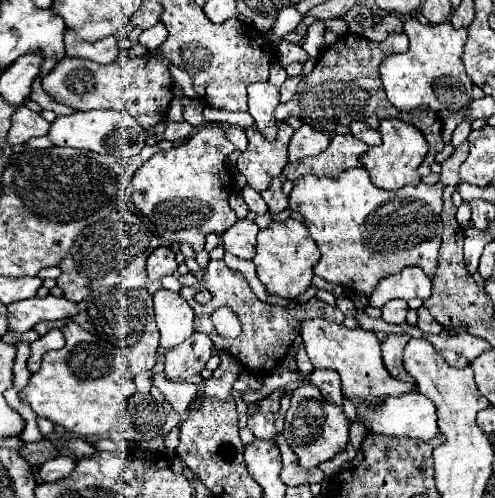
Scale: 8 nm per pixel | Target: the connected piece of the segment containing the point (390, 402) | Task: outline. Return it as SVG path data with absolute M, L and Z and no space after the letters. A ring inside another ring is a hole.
M418 391L404 393L400 397L390 397L376 409L362 407L358 413L360 413L360 419L368 425L368 429L372 433L380 433L380 435L388 435L388 437L414 437L420 441L432 441L438 433L436 407L428 397L424 397Z

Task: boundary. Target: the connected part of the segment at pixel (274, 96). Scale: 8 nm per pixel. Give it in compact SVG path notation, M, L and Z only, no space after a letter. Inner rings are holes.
M270 83L248 85L248 113L254 117L258 131L274 141L278 133L278 123L274 119L274 109L278 107L278 87Z

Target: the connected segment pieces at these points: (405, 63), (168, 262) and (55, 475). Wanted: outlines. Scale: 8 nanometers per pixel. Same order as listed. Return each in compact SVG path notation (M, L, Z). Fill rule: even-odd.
M412 17L404 23L404 33L410 39L410 49L406 53L386 57L380 65L380 75L388 101L398 111L450 109L450 113L456 113L464 105L468 105L472 101L472 81L462 65L462 49L466 45L468 31L454 29L448 21L442 25L424 25Z
M160 245L146 259L146 271L148 271L150 281L160 281L164 275L172 275L176 269L178 269L178 263L170 247Z
M54 457L48 459L46 463L42 463L42 469L38 471L38 475L42 477L42 481L58 481L64 479L72 473L74 469L74 459L70 457Z

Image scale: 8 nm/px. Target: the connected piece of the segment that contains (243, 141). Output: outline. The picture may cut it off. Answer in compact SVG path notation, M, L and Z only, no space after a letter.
M226 127L226 135L228 135L228 139L230 139L236 147L246 147L246 145L248 145L246 133L244 133L240 127Z

